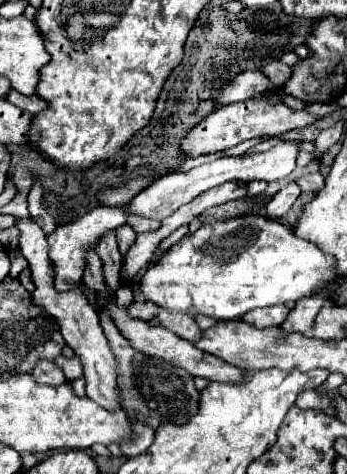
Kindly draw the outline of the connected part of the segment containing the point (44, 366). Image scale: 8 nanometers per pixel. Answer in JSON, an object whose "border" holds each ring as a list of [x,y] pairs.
{"border":[[[41,361],[41,363],[37,363],[37,367],[33,369],[33,373],[31,373],[39,383],[45,383],[45,385],[51,385],[51,387],[59,387],[61,383],[65,383],[67,379],[65,379],[65,375],[63,375],[63,371],[53,363],[53,361]]]}

